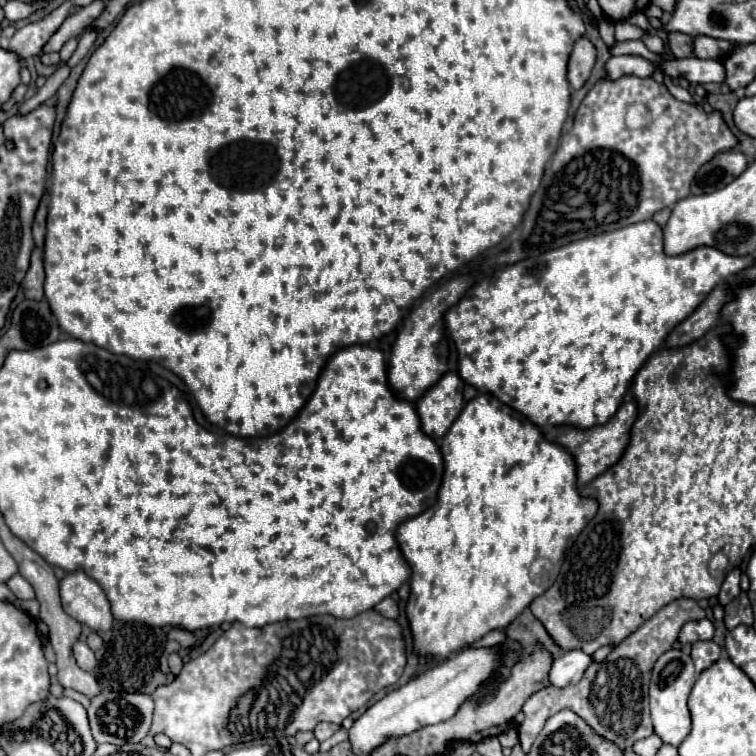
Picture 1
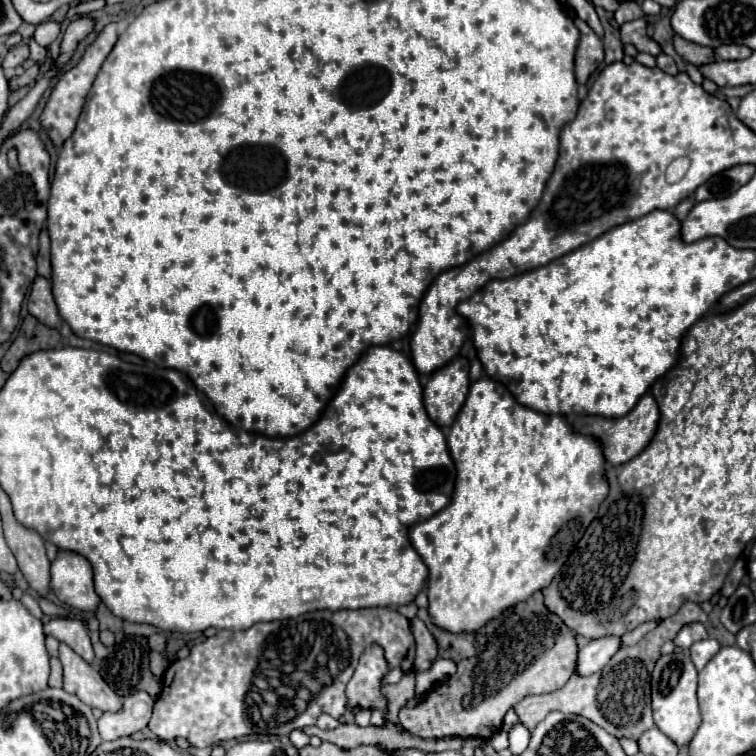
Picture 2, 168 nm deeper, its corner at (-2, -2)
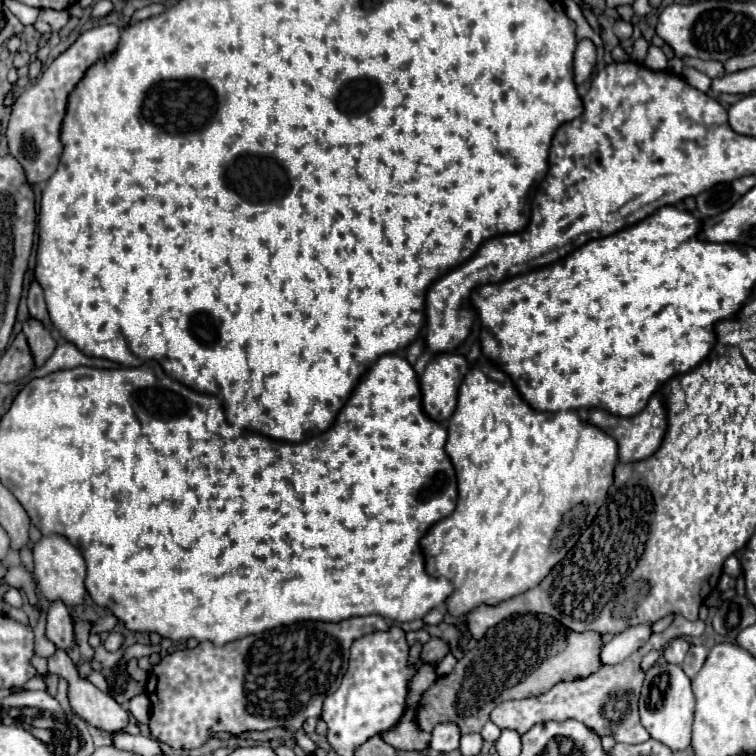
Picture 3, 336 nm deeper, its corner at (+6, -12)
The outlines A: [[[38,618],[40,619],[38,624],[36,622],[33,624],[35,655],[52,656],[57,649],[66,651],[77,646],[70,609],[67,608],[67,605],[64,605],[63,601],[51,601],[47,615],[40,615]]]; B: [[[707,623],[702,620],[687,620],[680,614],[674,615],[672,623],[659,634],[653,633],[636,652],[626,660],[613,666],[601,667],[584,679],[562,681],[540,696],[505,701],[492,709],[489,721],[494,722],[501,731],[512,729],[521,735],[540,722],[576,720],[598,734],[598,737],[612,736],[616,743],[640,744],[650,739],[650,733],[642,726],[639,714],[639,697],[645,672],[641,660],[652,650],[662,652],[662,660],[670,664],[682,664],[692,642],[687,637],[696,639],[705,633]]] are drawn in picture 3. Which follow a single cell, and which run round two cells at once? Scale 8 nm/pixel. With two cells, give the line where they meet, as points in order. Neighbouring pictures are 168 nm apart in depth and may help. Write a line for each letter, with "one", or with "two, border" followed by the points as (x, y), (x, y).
A: two, border (46, 616), (44, 618), (46, 621), (44, 635), (56, 649)
B: two, border (685, 638), (683, 636), (675, 637), (663, 648), (663, 651)

